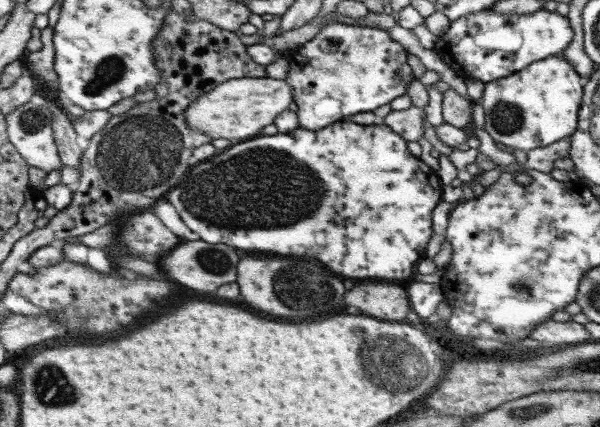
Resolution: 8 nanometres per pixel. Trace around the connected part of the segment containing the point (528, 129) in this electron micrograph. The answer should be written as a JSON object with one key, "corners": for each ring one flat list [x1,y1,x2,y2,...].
{"corners":[[552,55,541,61,531,62,509,77,483,83,484,91,479,99,484,113,484,130,494,142,527,152,543,147,564,137,569,137,577,127,577,112,582,99,580,76,574,67,560,55]]}

